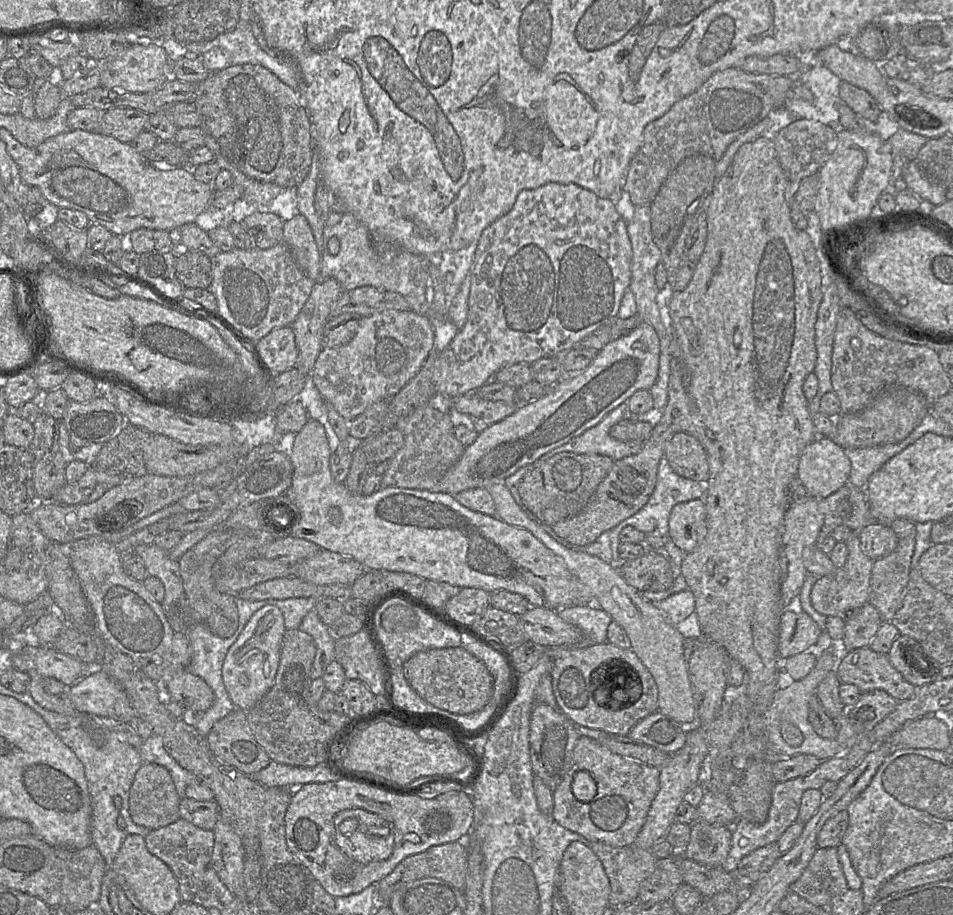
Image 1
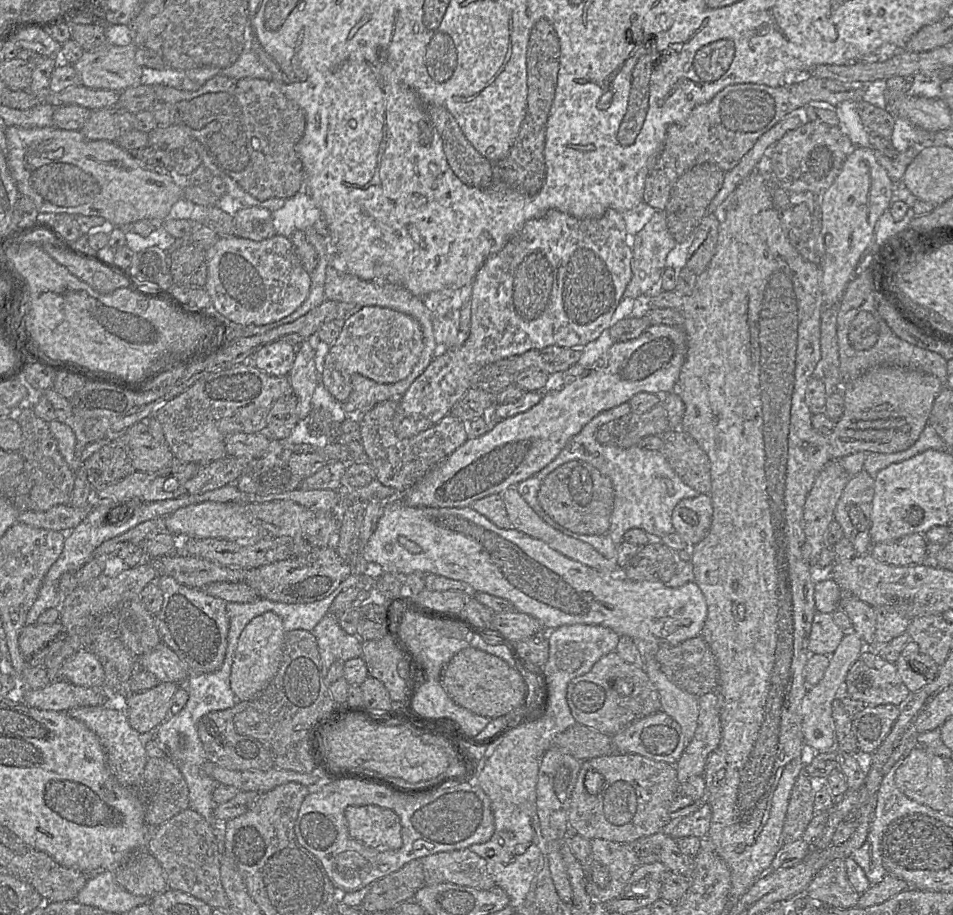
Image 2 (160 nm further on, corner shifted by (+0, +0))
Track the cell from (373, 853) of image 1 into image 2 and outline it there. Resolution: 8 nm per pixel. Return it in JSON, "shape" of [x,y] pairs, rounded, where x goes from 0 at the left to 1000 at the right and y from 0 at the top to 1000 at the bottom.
{"shape":[[[370,880],[362,884],[366,913],[395,928],[422,925],[421,897],[411,885],[395,880]]]}

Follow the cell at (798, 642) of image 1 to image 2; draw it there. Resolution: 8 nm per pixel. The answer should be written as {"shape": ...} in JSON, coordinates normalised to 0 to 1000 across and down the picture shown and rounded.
{"shape":[[[856,668],[847,701],[847,709],[850,715],[864,715],[871,719],[887,692],[877,683],[873,671]]]}

